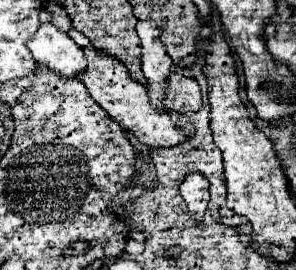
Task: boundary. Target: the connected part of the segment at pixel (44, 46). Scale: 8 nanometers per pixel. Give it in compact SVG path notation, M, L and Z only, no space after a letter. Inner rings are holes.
M43 23L27 47L37 63L61 77L73 79L87 67L83 49L67 33L61 33L51 23Z

